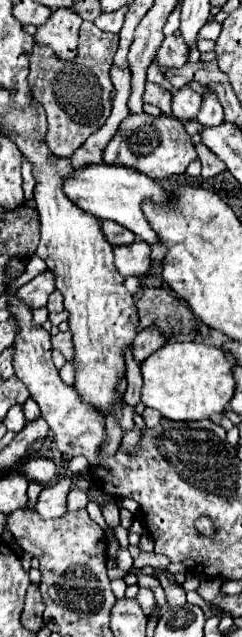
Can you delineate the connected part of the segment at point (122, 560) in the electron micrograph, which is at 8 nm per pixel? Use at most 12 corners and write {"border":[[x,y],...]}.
{"border":[[122,546],[117,551],[115,564],[131,573],[133,558]]}

